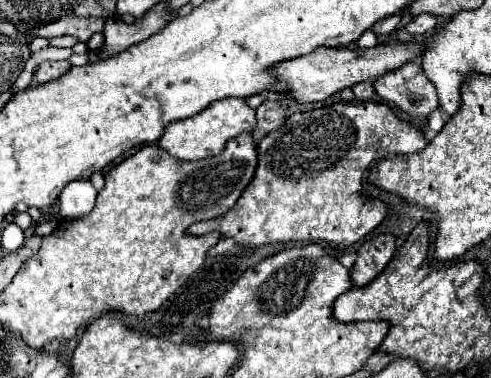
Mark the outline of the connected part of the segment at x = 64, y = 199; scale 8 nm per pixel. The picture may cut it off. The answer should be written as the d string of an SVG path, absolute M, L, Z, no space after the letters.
M90 181L68 183L66 191L60 195L60 217L62 219L80 219L94 209L96 189Z

